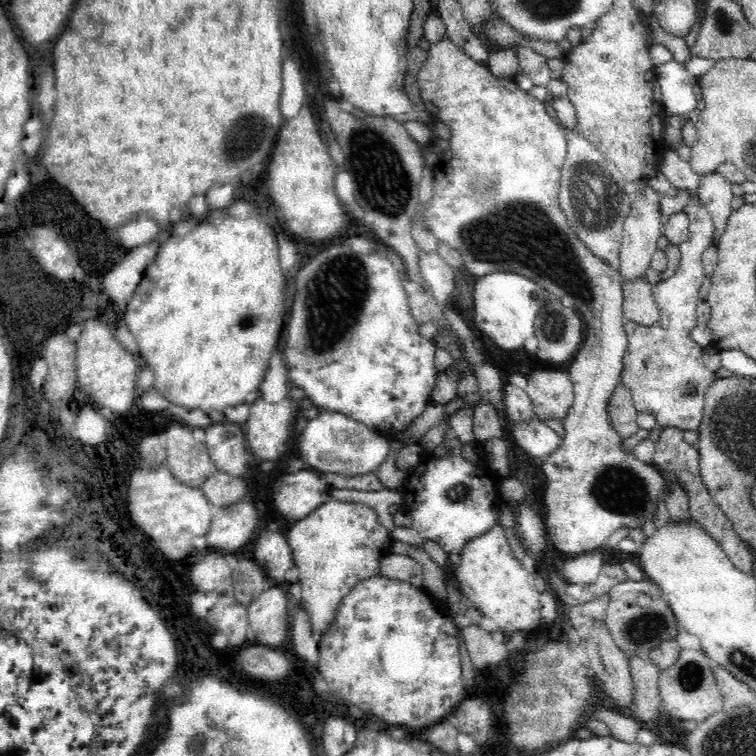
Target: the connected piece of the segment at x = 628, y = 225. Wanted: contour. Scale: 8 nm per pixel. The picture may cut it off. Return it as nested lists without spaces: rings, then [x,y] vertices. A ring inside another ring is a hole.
[[[646,184],[646,190],[638,194],[640,198],[632,198],[632,210],[626,216],[624,222],[624,242],[622,242],[622,252],[620,252],[620,276],[622,282],[626,280],[634,280],[634,278],[642,278],[646,276],[648,268],[652,268],[652,256],[658,252],[658,240],[660,240],[660,232],[664,228],[662,220],[664,216],[660,214],[660,192],[656,192],[650,184]]]

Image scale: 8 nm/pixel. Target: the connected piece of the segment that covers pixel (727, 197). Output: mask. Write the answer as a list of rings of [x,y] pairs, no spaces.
[[[708,174],[702,178],[702,184],[698,188],[698,196],[702,202],[702,208],[712,218],[716,232],[714,232],[714,244],[720,246],[722,234],[728,226],[728,220],[732,216],[732,200],[736,198],[732,184],[722,178],[720,174]]]

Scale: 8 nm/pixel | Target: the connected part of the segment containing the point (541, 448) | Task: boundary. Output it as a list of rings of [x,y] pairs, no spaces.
[[[536,414],[530,422],[520,422],[510,426],[514,442],[530,456],[546,460],[552,452],[560,448],[560,436],[546,426],[544,420],[540,420]]]

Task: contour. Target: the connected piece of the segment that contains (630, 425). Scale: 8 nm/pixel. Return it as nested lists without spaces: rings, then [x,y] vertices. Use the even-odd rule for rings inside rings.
[[[620,382],[618,388],[608,398],[608,420],[610,420],[612,428],[620,436],[630,438],[640,430],[640,426],[636,422],[638,416],[640,416],[640,412],[634,406],[632,392],[628,388],[624,388]]]

